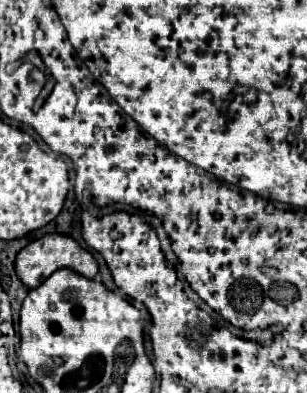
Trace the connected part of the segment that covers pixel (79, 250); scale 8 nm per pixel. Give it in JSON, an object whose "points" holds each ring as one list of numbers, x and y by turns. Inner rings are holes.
{"points":[[60,232,44,234,42,238,30,242,26,248,22,248,18,252,18,256,16,256,16,274,28,288,40,286,54,270,58,270,62,266,72,268,78,274,86,276,86,278,94,278,98,274,98,262,94,260,94,256,86,248,82,248,72,236,60,234]]}

